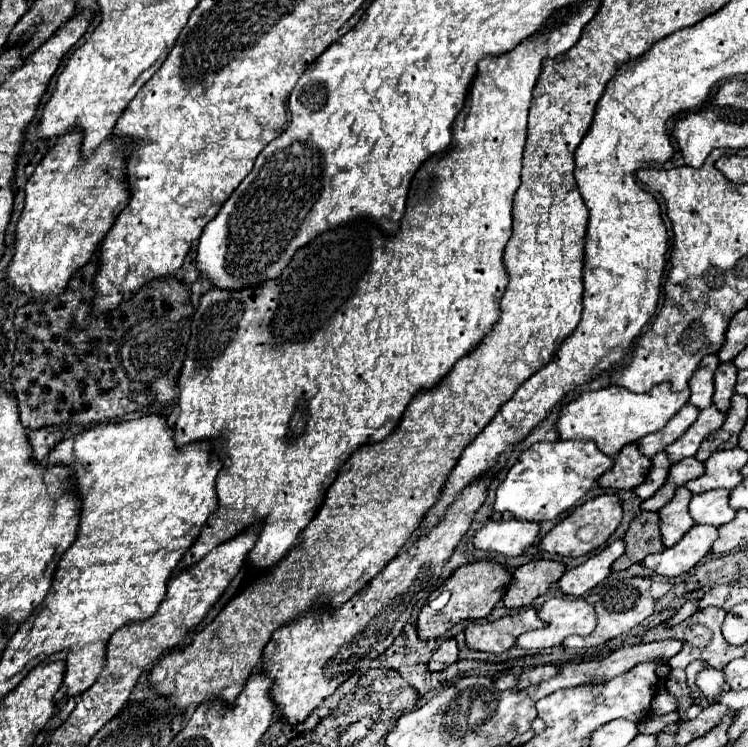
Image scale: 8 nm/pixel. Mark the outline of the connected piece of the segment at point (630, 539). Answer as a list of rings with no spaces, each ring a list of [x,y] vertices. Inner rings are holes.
[[[641,512],[629,526],[625,534],[627,550],[625,554],[613,564],[613,570],[625,570],[635,562],[643,562],[647,554],[661,552],[663,540],[661,540],[661,528],[659,528],[659,514],[657,512]]]

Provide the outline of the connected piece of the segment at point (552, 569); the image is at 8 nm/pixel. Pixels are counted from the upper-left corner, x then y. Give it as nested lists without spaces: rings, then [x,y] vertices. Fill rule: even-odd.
[[[531,560],[513,572],[513,582],[503,596],[507,608],[529,606],[537,596],[545,594],[551,584],[565,574],[565,564],[555,560]]]

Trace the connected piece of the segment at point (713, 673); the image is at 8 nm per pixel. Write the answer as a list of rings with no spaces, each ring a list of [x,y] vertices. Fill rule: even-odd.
[[[703,668],[699,674],[697,674],[697,686],[701,690],[701,694],[709,700],[709,702],[715,702],[715,696],[721,694],[721,692],[727,692],[731,690],[729,684],[725,682],[725,672],[723,670],[717,670],[717,668]]]

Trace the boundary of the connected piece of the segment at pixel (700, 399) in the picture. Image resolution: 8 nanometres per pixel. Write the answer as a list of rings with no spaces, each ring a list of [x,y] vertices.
[[[709,354],[709,356],[705,356],[705,358],[701,360],[699,370],[697,370],[697,372],[691,376],[691,380],[689,380],[689,388],[691,388],[691,398],[689,398],[689,402],[691,402],[693,406],[697,406],[699,410],[711,406],[713,392],[715,392],[713,376],[715,376],[717,366],[719,366],[719,356],[717,356],[717,354]]]

